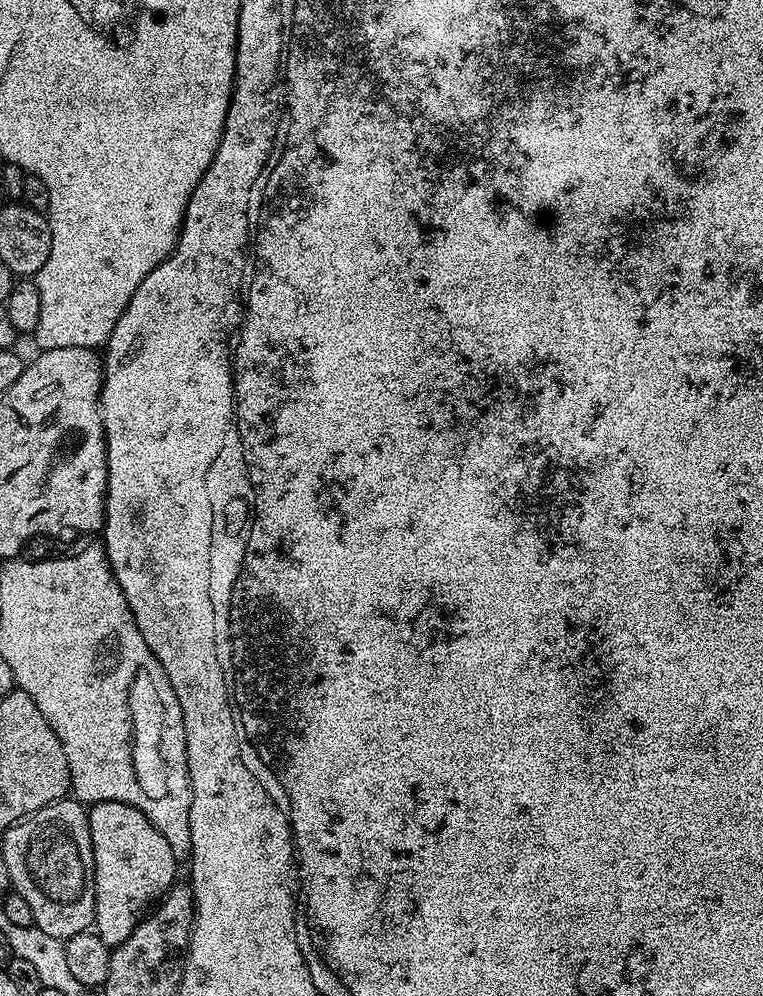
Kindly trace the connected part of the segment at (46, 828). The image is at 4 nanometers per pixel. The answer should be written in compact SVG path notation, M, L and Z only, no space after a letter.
M75 798L56 800L42 806L36 812L17 820L7 832L3 833L2 851L6 854L6 867L10 870L12 887L26 903L30 905L30 914L34 914L34 925L43 933L60 941L69 940L74 934L87 932L93 927L94 914L94 858L92 857L92 839L88 825L88 813L85 805Z

